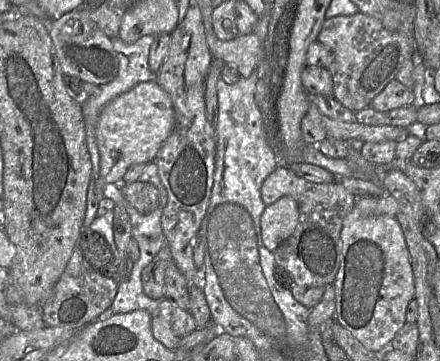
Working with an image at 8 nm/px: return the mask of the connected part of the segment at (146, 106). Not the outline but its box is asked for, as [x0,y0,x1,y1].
[96,81,174,184]

